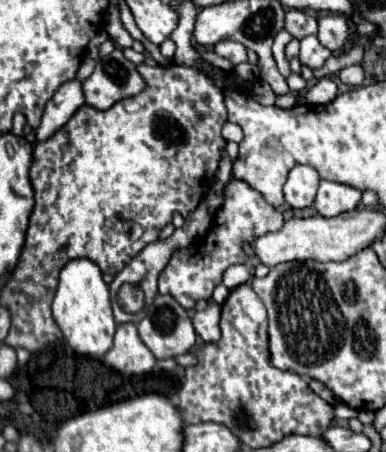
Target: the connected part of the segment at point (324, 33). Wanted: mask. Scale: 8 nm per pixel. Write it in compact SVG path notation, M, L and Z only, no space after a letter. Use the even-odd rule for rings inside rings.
M323 16L319 18L319 42L321 46L333 50L339 50L343 46L343 42L349 36L349 28L351 28L351 20L345 16Z

